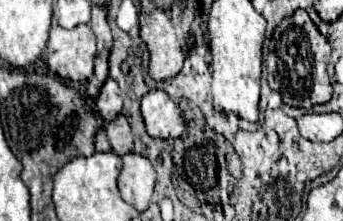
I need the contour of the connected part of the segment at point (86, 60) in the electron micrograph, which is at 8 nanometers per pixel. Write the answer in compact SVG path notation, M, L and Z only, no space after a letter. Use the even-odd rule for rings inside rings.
M79 24L71 30L53 26L51 36L45 48L47 66L57 76L81 82L93 76L95 60L95 38L93 30L87 24Z

